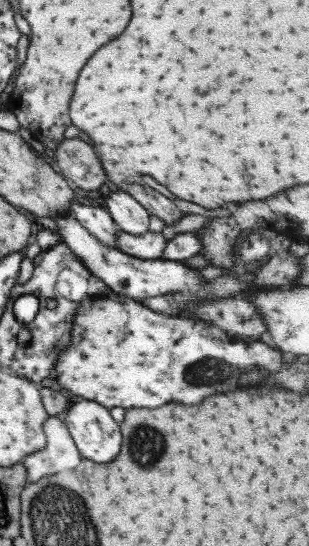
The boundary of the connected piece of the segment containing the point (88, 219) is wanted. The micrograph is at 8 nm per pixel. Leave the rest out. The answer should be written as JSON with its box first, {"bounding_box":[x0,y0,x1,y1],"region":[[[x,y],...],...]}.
{"bounding_box":[70,200,119,249],"region":[[[77,200],[70,202],[70,214],[103,244],[118,249],[116,232],[119,228],[110,218],[108,211]]]}

